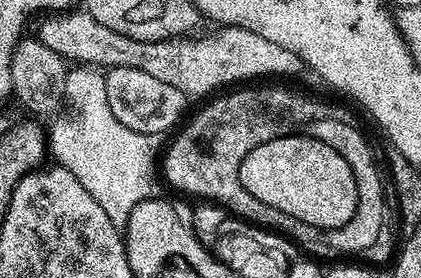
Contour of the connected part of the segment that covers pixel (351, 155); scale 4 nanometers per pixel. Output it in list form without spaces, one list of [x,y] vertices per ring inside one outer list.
[[[338,116],[320,118],[319,121],[322,124],[332,124],[332,128],[324,128],[324,132],[310,132],[310,134],[316,140],[326,143],[326,146],[335,148],[338,154],[346,159],[351,173],[354,174],[355,189],[358,190],[358,206],[355,207],[355,214],[350,222],[346,222],[342,227],[318,228],[296,218],[296,224],[300,224],[300,236],[291,236],[291,241],[303,247],[301,249],[305,253],[319,259],[334,258],[338,253],[348,254],[360,250],[364,250],[366,254],[371,253],[379,240],[394,240],[393,231],[385,226],[386,194],[388,195],[385,179],[383,182],[371,146],[354,125]]]

